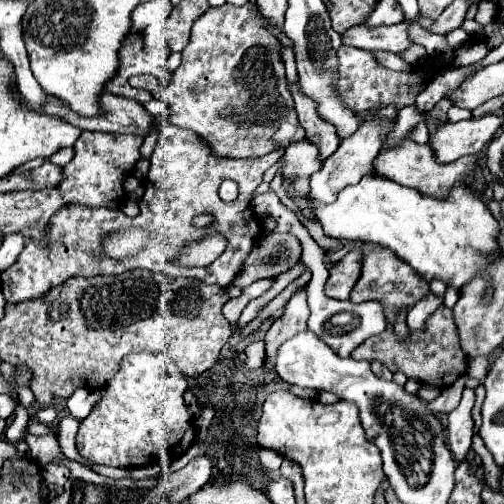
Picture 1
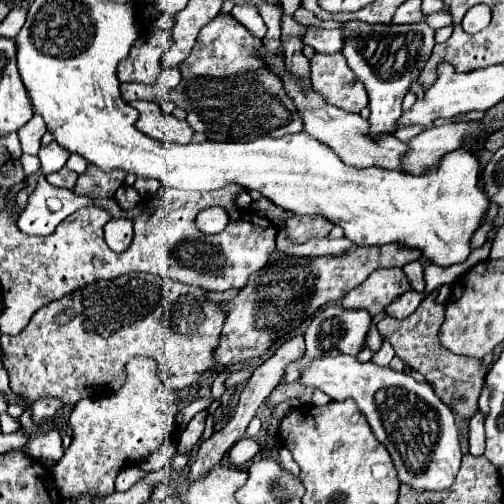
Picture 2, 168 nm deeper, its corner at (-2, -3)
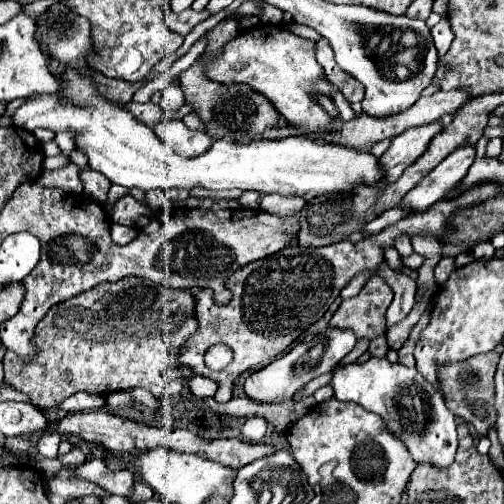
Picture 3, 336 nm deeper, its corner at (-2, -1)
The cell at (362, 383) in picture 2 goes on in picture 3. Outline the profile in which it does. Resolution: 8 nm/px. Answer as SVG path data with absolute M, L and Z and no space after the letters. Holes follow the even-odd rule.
M386 357L370 359L366 363L350 363L336 367L332 371L334 397L340 401L354 401L366 411L380 415L386 429L400 439L410 451L414 463L428 463L436 469L448 469L454 461L458 437L456 437L456 417L446 409L442 391L426 381L418 369L404 367L400 363L390 363Z

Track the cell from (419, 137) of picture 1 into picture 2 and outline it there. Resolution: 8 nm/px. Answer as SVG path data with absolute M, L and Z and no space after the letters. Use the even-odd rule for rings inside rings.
M413 125L410 127L404 127L398 129L395 133L394 136L398 139L400 139L402 142L407 143L412 137L415 137L418 135L418 133L421 133L425 127L422 127L420 125Z

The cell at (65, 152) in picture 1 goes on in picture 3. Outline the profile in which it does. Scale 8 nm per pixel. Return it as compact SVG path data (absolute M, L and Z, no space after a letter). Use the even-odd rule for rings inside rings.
M84 167L80 171L80 179L84 185L84 195L92 197L94 201L100 201L100 205L106 205L104 201L108 201L108 191L112 187L112 183L108 183L108 179L104 175L100 175L100 171L92 171L90 167Z

